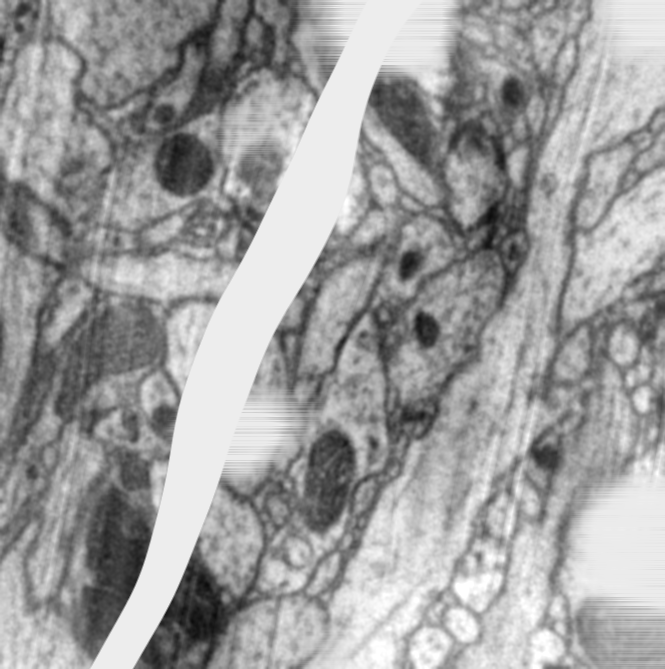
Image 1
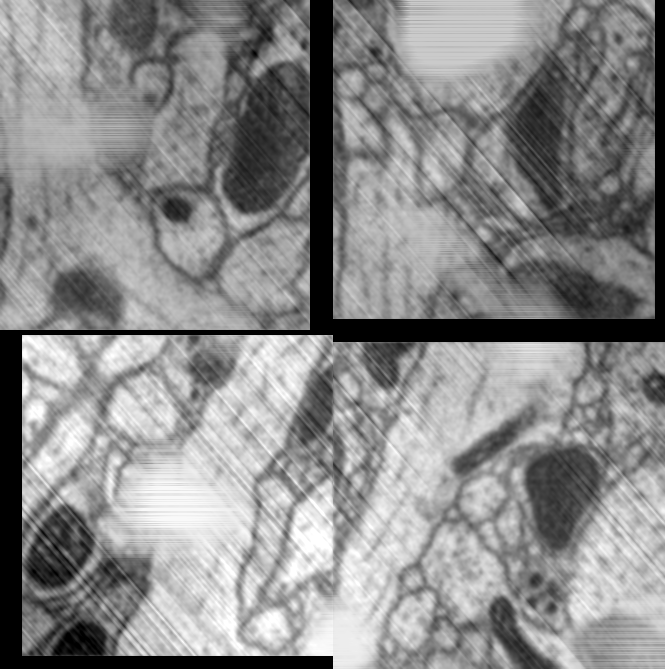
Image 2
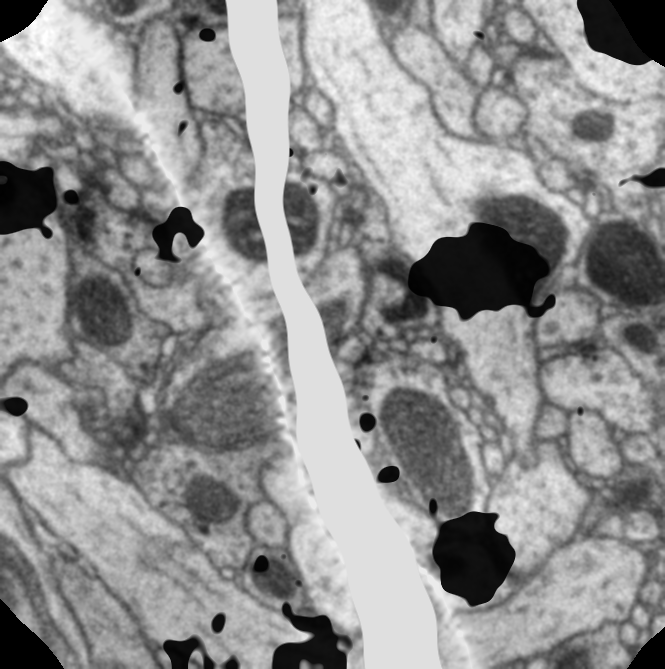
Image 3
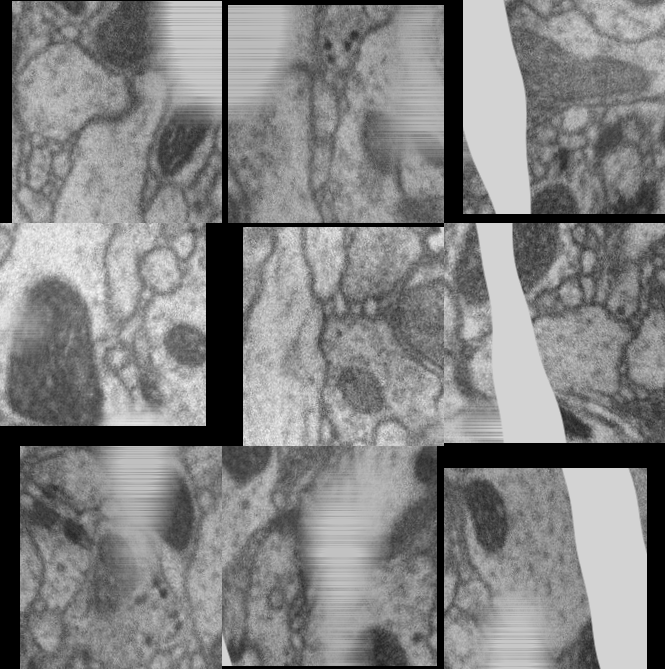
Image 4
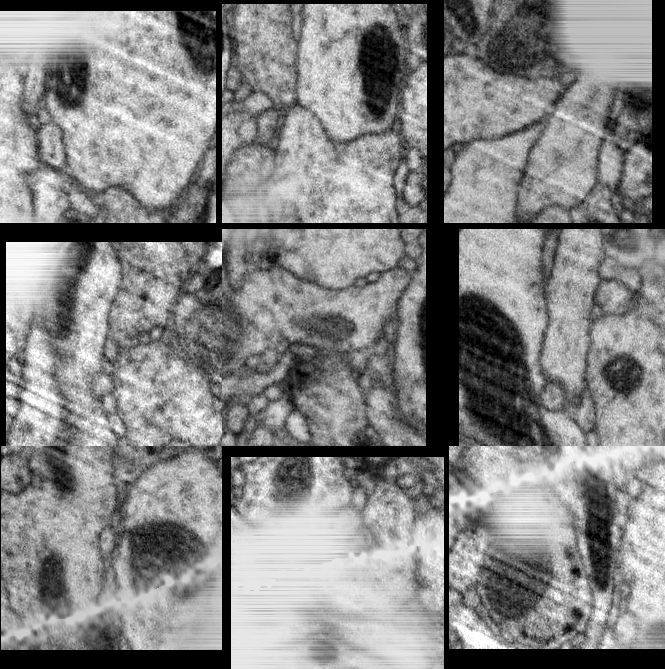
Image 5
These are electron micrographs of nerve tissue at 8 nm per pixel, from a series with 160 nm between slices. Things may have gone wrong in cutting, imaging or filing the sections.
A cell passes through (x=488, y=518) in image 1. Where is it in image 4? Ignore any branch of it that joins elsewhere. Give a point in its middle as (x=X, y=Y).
(x=77, y=479)

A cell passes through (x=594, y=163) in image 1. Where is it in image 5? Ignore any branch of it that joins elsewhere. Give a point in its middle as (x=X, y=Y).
(x=572, y=286)

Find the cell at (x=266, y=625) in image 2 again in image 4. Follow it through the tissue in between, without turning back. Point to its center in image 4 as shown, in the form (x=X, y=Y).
(x=159, y=270)

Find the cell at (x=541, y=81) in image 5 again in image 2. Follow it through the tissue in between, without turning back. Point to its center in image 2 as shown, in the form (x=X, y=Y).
(x=143, y=407)

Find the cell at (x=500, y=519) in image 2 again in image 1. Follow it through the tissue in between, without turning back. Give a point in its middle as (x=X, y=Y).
(x=528, y=496)

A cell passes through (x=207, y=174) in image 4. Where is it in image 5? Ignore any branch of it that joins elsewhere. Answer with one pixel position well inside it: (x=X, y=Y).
(x=628, y=239)

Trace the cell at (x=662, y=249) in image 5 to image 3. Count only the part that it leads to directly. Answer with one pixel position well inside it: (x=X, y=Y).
(x=519, y=26)

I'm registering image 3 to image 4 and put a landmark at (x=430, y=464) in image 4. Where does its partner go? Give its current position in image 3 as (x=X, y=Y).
(x=131, y=67)

